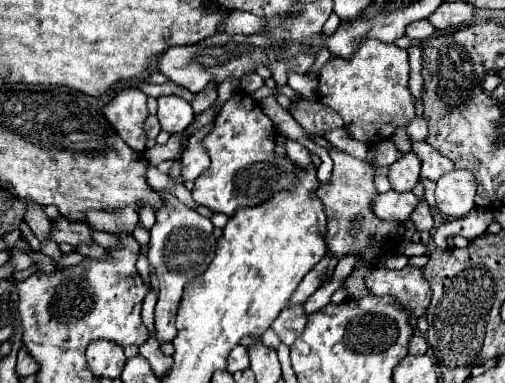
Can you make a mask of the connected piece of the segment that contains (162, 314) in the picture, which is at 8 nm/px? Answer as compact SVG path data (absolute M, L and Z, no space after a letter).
M161 190L161 194L165 196L165 202L169 202L169 206L165 206L165 210L157 212L157 222L149 230L151 240L149 240L147 258L155 266L155 270L157 270L155 274L159 278L159 302L155 306L157 338L159 338L159 342L171 342L177 334L175 318L177 318L177 308L179 308L181 296L183 296L183 288L189 280L203 274L207 270L207 266L211 264L211 260L215 256L215 236L213 236L213 224L209 218L187 208L169 192Z

